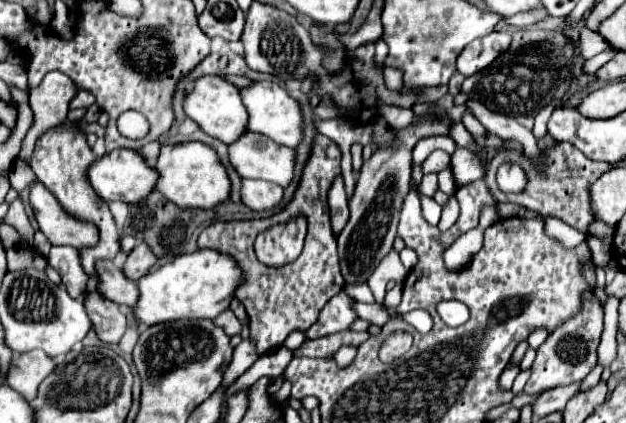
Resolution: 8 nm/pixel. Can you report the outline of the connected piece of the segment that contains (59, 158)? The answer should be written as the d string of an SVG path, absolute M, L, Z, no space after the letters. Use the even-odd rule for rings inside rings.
M66 122L60 126L54 126L50 130L46 130L36 146L34 146L34 154L30 160L30 168L34 170L34 174L38 176L38 180L58 198L58 202L62 202L62 206L76 218L92 222L98 226L100 230L100 242L94 248L88 250L80 250L80 258L82 258L82 266L84 270L88 270L90 278L96 280L96 272L94 272L94 264L96 260L102 258L114 258L120 250L120 234L116 228L116 222L106 206L104 200L96 198L96 192L92 190L92 186L88 186L88 178L86 178L86 170L88 166L96 160L96 154L92 152L92 148L86 142L86 134L74 124L74 122Z

